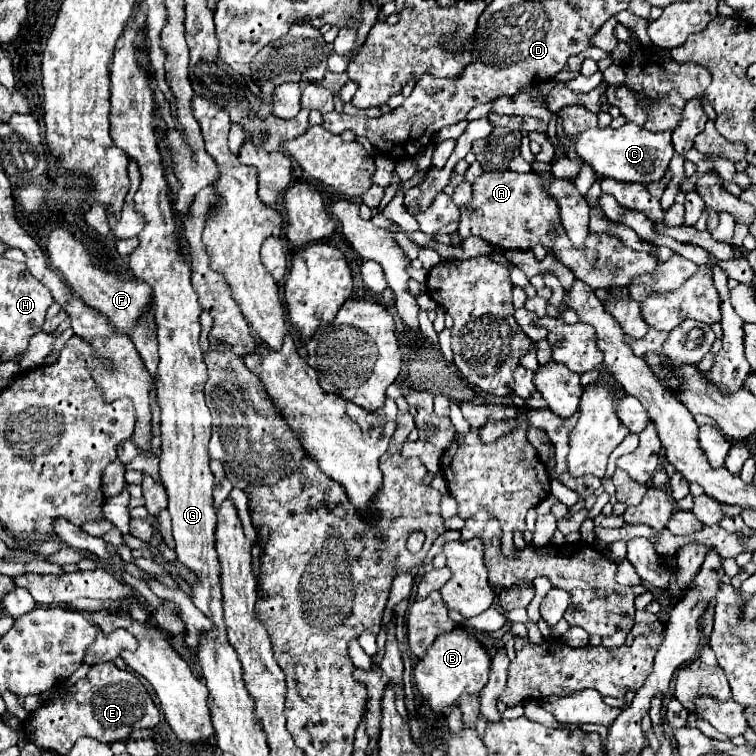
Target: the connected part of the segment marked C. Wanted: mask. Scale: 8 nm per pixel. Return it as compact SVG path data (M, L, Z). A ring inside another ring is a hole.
M626 123L620 129L612 127L588 129L578 135L578 139L574 141L574 149L600 177L610 177L624 183L650 183L662 179L674 155L668 131L652 133L632 123Z

